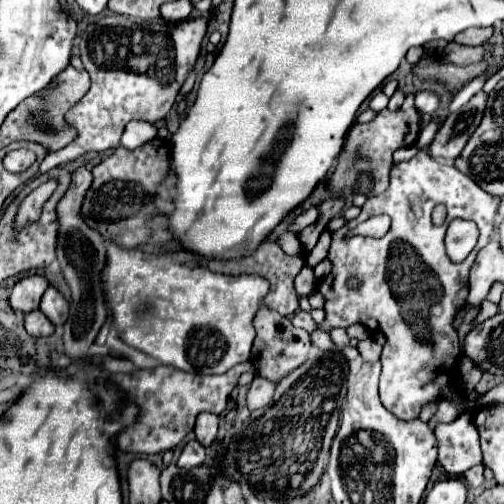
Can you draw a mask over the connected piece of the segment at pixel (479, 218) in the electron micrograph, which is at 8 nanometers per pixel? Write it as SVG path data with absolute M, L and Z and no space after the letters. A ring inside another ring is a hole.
M423 150L407 162L393 164L389 188L383 194L367 198L359 218L333 232L327 256L333 270L319 284L319 290L325 296L325 322L313 322L303 310L299 310L291 322L307 332L313 328L347 328L357 322L367 326L371 338L383 346L383 372L379 382L381 402L401 420L419 418L427 404L439 404L441 400L471 410L475 402L467 400L467 396L455 388L459 386L457 372L453 380L453 366L457 366L457 356L461 354L453 320L457 310L467 304L467 274L475 256L491 242L493 232L497 230L495 214L499 204L499 196L487 194L463 172L449 164L439 164ZM437 204L447 208L447 218L441 228L431 224L431 210ZM373 214L391 216L391 228L383 238L347 236L349 230ZM453 218L479 222L479 242L463 262L453 262L445 252L445 232ZM347 278L357 278L359 286L349 288Z

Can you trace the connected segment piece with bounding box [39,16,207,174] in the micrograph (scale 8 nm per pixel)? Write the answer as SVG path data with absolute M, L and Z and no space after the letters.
M105 16L103 20L89 24L85 28L85 32L81 34L79 56L83 60L85 70L91 76L91 88L65 114L65 122L67 122L67 126L77 130L77 138L71 144L67 144L65 148L47 156L41 162L39 172L45 174L55 166L63 166L63 164L83 156L85 152L93 152L93 150L103 152L103 150L117 148L119 138L123 134L123 128L131 120L143 120L149 124L157 124L159 120L163 120L169 114L181 84L185 82L187 74L193 70L193 66L197 62L199 48L201 48L201 42L205 38L205 30L207 30L205 18L191 18L191 20L183 20L179 24L165 24L161 20L135 24L135 22L131 22L131 18L125 18L125 16Z

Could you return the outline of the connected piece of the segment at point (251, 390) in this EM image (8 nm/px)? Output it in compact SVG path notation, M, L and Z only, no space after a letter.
M255 376L247 388L247 408L257 410L267 406L273 398L273 392L275 392L275 384L271 380Z

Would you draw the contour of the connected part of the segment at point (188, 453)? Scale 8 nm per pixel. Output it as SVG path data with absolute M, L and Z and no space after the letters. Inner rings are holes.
M191 440L191 442L185 444L185 448L183 448L177 464L181 468L195 468L195 466L201 466L205 460L207 460L205 448L197 440Z

